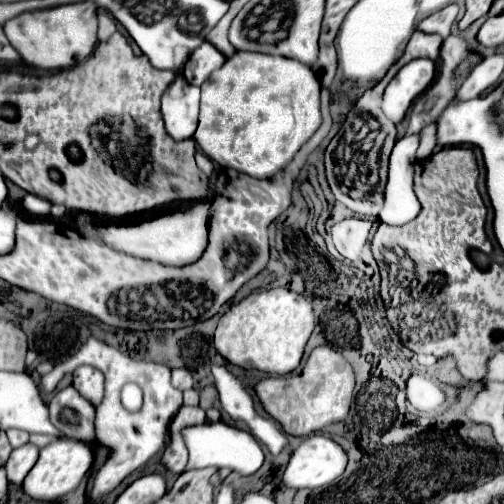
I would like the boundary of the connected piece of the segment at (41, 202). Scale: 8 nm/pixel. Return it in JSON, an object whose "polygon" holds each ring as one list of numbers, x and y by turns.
{"polygon":[[26,194,20,206,26,214,34,214,34,216,50,216,50,208,52,208,52,204,48,200,38,198,34,194]]}

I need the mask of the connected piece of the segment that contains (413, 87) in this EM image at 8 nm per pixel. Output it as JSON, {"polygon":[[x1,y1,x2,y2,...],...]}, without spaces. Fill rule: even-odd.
{"polygon":[[416,58,408,62,392,78,384,92,382,110,392,122,400,122,416,96,420,96,436,78,436,64,430,58]]}

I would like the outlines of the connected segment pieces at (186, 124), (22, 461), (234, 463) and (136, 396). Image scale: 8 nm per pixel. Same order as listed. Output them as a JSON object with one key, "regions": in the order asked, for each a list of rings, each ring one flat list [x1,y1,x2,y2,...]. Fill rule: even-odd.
{"regions":[[[172,84,161,96,161,114,168,134,178,142,190,138,198,126,200,88,184,84]],[[24,444,20,448,14,448,10,454,10,460,6,464,8,482,10,484,22,484,26,474,32,470,32,466,38,460,38,448,34,444]],[[204,422,198,426,186,426,182,430,182,438,190,452,190,462,188,462,190,470,218,466,218,468,232,468,234,472,254,474,264,462,264,452,260,448,258,440,250,432,238,430,224,422]],[[136,384,124,386,122,398,124,398,124,408,128,412,138,412,142,408,142,390]]]}

